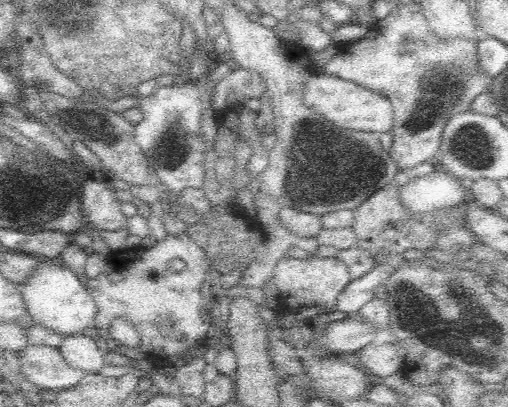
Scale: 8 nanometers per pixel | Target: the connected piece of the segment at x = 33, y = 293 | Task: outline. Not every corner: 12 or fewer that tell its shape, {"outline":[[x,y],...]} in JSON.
{"outline":[[39,259],[21,283],[29,321],[82,334],[96,315],[83,278]]}

